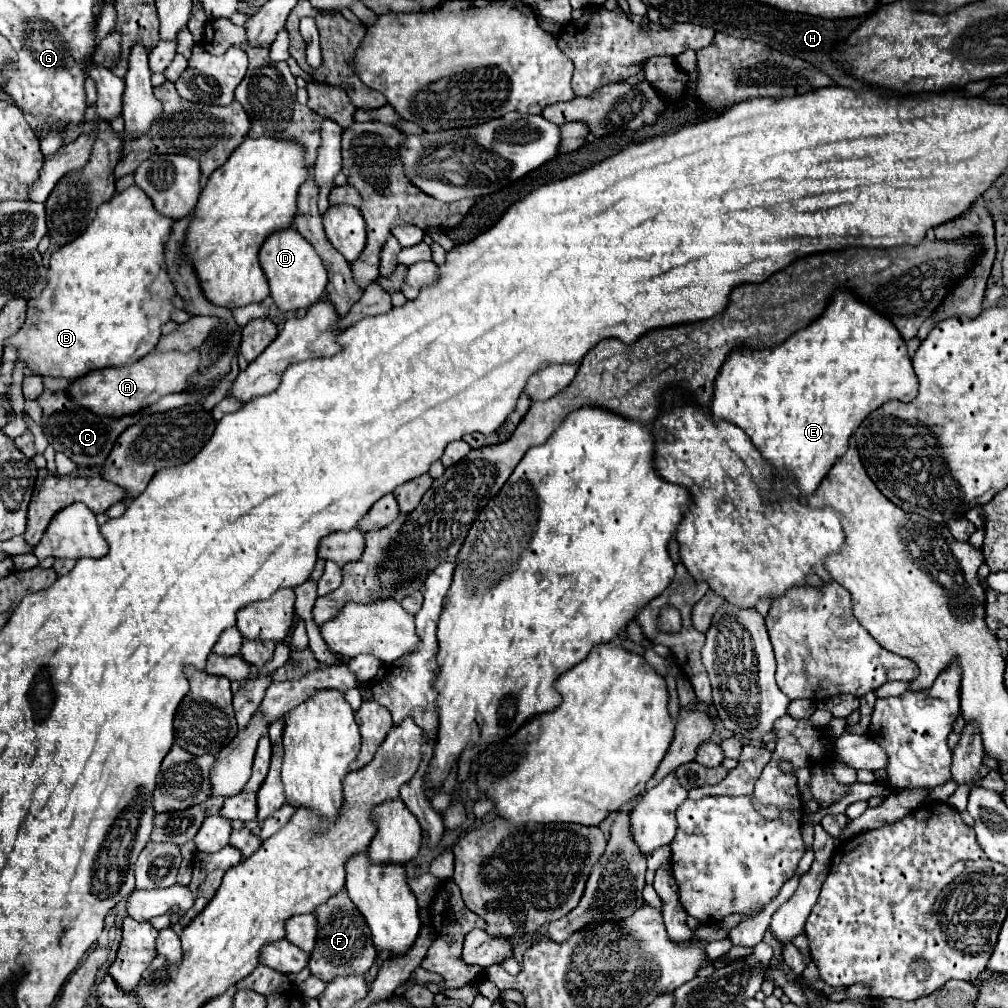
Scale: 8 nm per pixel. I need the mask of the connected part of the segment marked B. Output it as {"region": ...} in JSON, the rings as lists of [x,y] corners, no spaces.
{"region":[[[137,185],[117,193],[111,201],[97,209],[97,217],[85,229],[85,233],[51,255],[49,283],[57,283],[53,289],[53,301],[45,305],[39,297],[30,299],[23,327],[9,337],[5,345],[15,345],[19,349],[19,359],[23,359],[37,375],[67,379],[83,377],[95,369],[131,365],[151,353],[161,339],[161,327],[171,321],[171,311],[175,309],[171,299],[177,297],[163,257],[171,225],[173,221],[161,217],[157,209],[153,209],[153,201],[149,201],[149,197],[145,197]]]}

